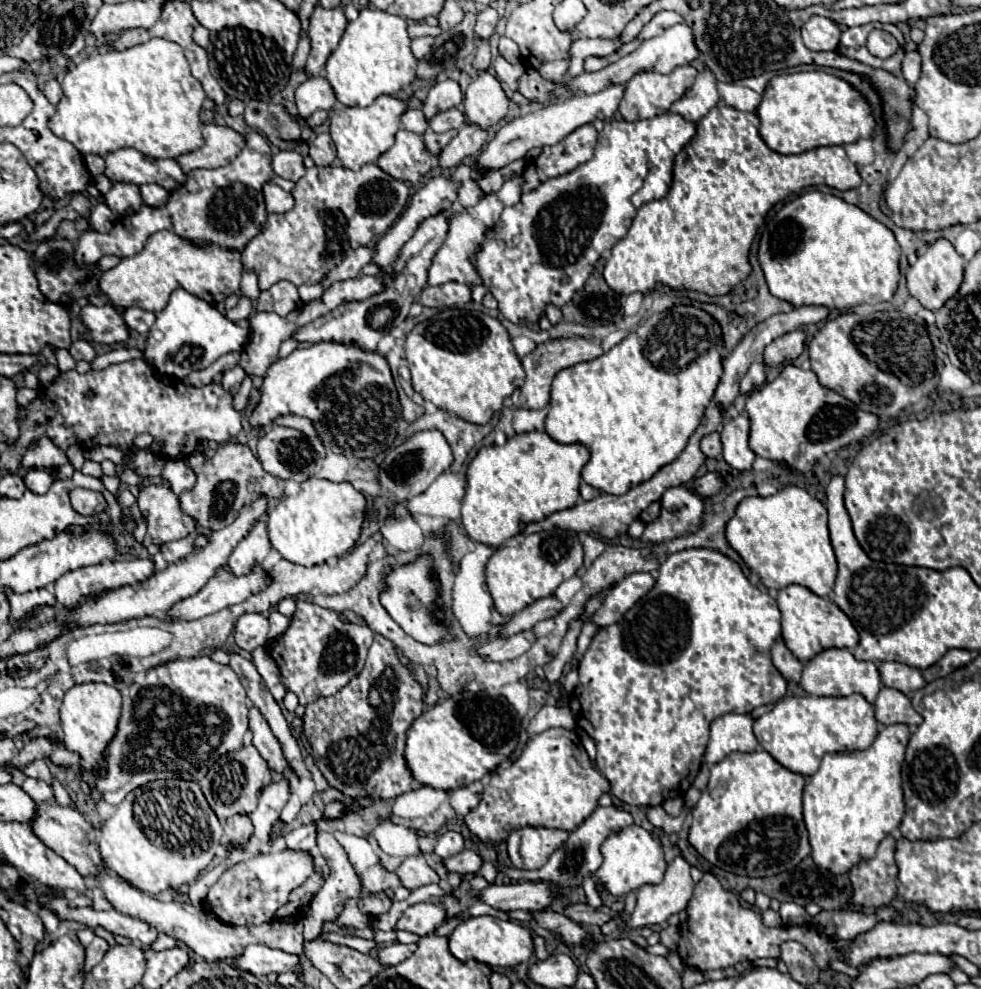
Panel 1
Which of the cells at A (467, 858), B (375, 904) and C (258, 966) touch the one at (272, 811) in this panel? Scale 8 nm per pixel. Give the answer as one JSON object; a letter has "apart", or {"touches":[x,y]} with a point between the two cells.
{"A":"apart","B":"apart","C":"apart"}

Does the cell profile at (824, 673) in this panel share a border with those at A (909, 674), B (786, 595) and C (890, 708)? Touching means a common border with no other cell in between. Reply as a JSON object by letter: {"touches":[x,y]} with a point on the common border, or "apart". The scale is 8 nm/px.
{"A":{"touches":[879,675]},"B":{"touches":[827,648]},"C":{"touches":[877,694]}}

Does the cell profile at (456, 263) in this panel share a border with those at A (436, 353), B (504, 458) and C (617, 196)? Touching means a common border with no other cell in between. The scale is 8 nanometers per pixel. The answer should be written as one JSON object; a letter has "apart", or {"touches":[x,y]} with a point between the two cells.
{"A":"apart","B":"apart","C":{"touches":[484,237]}}

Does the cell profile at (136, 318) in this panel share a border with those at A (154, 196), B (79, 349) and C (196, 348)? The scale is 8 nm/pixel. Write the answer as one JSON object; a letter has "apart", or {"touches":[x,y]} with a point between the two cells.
{"A":"apart","B":"apart","C":{"touches":[151,325]}}

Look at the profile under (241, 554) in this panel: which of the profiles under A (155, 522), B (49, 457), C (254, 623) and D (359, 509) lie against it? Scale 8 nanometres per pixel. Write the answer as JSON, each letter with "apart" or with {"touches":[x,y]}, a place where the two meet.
{"A":"apart","B":"apart","C":"apart","D":{"touches":[267,533]}}

